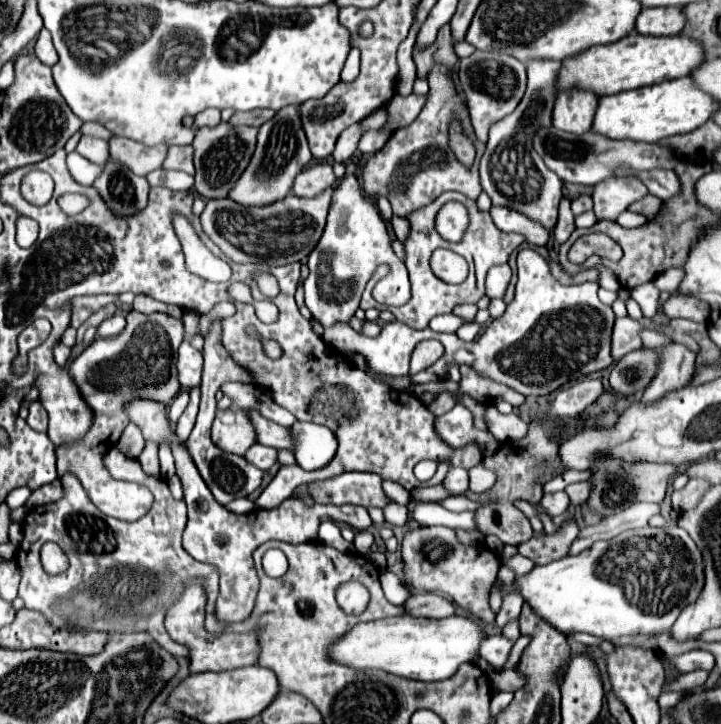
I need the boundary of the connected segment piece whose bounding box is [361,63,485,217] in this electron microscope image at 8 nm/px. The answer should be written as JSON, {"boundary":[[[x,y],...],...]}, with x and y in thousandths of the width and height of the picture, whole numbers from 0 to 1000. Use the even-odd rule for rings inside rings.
{"boundary":[[[606,87],[601,90],[601,98],[595,98],[592,109],[595,137],[581,162],[570,173],[551,178],[534,198],[534,203],[526,206],[502,235],[501,250],[506,264],[512,269],[534,269],[545,283],[545,294],[553,300],[564,300],[570,291],[601,280],[617,264],[639,264],[653,275],[662,275],[667,267],[664,227],[673,200],[659,188],[650,152],[631,120],[628,98]],[[628,162],[637,164],[645,185],[659,200],[660,222],[653,228],[653,233],[642,231],[620,203],[620,175]]]}

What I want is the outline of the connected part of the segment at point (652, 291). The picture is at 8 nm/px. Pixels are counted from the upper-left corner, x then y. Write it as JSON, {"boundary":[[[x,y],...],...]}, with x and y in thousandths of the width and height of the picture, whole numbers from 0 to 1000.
{"boundary":[[[900,388],[883,399],[875,402],[875,410],[889,421],[889,430],[895,435],[895,441],[903,441],[911,432],[911,419],[914,419],[914,405],[908,396],[908,388]]]}

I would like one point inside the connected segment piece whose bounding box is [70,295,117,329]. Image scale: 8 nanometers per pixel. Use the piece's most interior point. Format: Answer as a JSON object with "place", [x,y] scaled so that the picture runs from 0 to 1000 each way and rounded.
{"place":[114,424]}

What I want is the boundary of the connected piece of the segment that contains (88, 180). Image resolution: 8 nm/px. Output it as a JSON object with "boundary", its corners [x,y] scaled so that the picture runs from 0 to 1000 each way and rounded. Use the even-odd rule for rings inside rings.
{"boundary":[[[107,209],[96,211],[93,214],[93,231],[96,231],[96,239],[115,256],[126,256],[132,250],[132,244],[140,239],[143,231],[137,228],[129,228],[123,225],[115,214],[110,214]]]}

